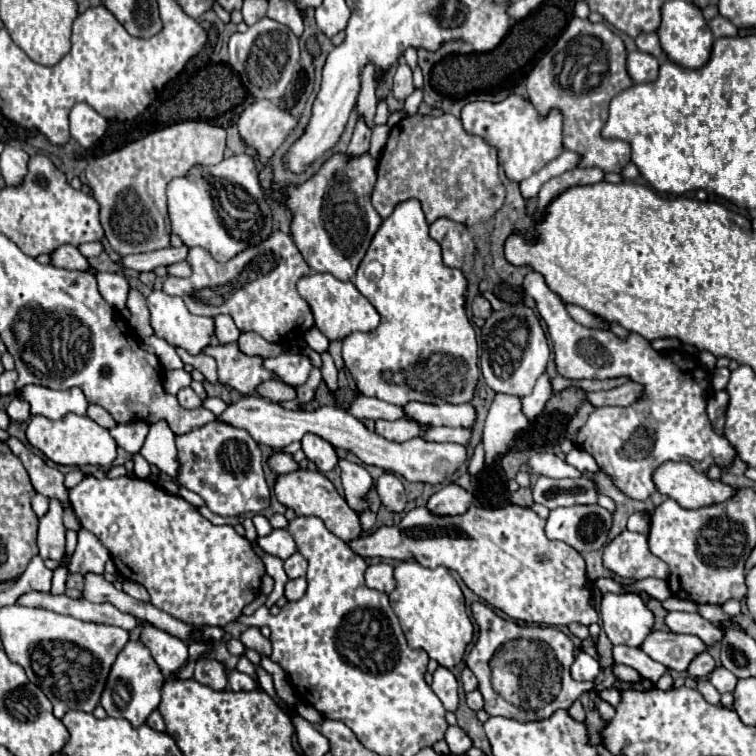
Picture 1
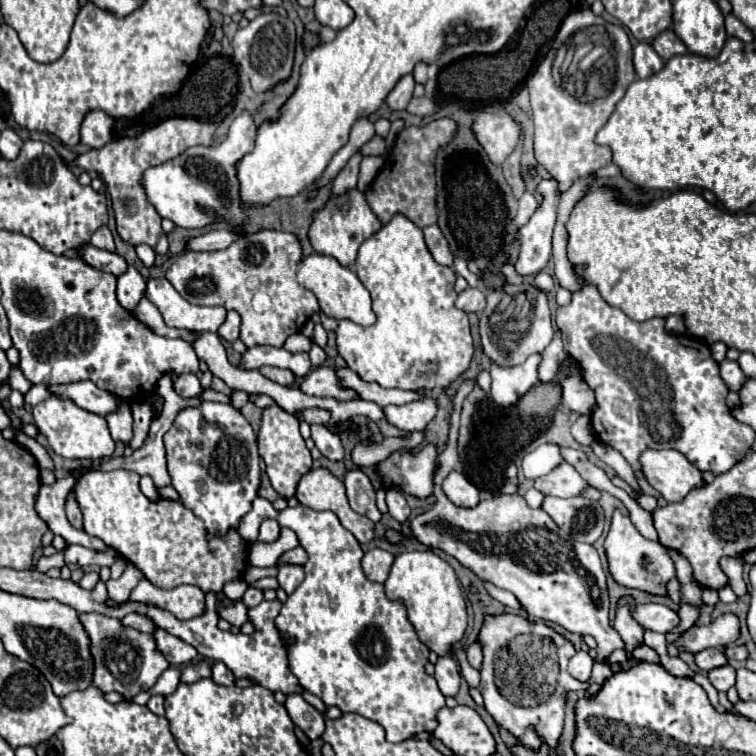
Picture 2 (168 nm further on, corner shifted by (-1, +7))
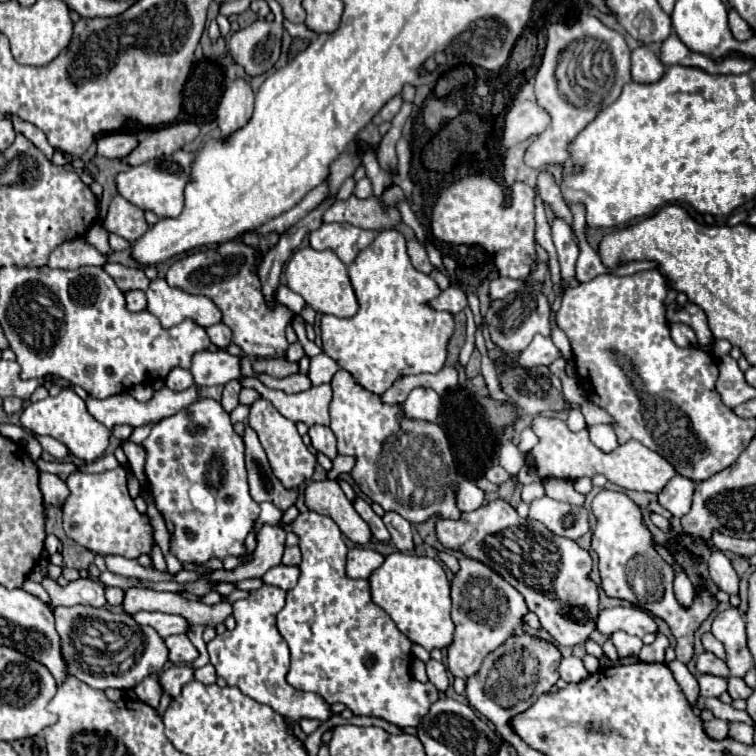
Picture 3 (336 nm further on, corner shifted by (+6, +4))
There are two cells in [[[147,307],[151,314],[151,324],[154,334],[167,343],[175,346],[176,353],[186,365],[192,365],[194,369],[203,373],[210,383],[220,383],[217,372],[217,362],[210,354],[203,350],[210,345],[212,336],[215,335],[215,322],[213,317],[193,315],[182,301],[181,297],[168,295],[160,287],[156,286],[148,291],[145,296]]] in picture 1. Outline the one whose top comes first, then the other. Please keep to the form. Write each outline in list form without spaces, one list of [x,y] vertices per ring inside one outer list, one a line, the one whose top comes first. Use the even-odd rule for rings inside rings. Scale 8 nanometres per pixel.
[[[156,286],[145,296],[147,307],[151,314],[151,324],[154,334],[165,339],[172,346],[183,347],[190,354],[200,354],[210,345],[215,335],[215,322],[213,317],[193,315],[182,301],[181,297],[168,295]]]
[[[175,346],[176,353],[186,365],[192,365],[194,369],[203,373],[204,377],[210,381],[210,383],[220,383],[217,372],[217,362],[214,357],[210,354],[200,353],[200,354],[190,354],[183,347]]]

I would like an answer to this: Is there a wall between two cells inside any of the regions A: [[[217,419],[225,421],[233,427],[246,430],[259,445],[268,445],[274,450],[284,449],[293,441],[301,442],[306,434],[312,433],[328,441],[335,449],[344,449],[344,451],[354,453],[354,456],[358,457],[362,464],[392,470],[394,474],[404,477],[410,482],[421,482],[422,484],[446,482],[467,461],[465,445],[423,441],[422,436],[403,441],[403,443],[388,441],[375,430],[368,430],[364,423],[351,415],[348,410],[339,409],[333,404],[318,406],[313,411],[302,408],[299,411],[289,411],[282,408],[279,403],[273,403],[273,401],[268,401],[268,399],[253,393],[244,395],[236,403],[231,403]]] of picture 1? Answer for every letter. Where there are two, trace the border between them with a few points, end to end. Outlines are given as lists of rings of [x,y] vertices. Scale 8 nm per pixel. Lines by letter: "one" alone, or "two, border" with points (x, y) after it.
A: one

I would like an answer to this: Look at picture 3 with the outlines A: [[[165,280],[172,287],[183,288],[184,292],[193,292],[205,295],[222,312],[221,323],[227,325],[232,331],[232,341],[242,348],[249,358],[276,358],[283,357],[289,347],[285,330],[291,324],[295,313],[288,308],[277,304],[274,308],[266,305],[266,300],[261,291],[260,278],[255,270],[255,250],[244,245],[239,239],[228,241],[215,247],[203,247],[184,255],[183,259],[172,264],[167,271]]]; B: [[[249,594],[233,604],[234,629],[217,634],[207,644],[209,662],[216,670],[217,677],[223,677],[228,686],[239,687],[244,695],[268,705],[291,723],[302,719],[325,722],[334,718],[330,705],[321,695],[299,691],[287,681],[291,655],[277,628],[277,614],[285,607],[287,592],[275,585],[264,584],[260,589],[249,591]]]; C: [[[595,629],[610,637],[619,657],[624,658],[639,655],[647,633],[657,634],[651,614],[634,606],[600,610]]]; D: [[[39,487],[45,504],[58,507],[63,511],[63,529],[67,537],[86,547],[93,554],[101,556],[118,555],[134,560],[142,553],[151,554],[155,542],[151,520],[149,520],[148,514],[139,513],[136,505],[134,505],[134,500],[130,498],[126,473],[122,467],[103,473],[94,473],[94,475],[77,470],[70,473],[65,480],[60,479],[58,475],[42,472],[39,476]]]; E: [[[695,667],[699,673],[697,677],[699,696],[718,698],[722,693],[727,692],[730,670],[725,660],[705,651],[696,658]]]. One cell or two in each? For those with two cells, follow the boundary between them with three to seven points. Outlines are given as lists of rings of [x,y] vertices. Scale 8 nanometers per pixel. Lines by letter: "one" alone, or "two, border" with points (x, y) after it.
A: one
B: one
C: two, border (609, 636), (616, 630), (623, 630), (643, 638)
D: two, border (65, 480), (64, 482), (69, 493), (63, 502), (62, 509)
E: two, border (699, 674), (715, 674), (727, 679)

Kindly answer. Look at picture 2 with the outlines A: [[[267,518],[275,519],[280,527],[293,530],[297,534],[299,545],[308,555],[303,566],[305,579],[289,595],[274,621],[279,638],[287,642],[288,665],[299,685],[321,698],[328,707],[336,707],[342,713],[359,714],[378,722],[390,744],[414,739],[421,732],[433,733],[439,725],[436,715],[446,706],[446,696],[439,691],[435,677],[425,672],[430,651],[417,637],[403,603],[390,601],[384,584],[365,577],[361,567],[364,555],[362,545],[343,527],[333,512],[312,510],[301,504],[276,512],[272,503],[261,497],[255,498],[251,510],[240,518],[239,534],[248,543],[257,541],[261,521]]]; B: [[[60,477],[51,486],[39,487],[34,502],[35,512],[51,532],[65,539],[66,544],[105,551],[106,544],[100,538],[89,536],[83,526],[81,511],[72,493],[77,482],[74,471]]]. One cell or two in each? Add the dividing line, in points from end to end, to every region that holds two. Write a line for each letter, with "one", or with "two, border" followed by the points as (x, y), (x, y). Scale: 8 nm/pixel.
A: one
B: two, border (71, 493), (66, 497), (64, 505), (65, 515), (76, 529), (84, 530)

